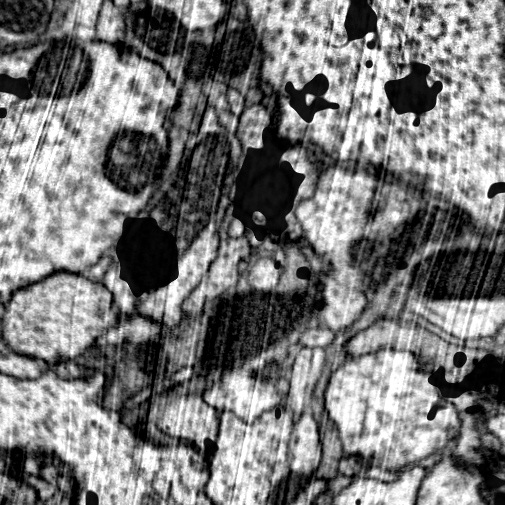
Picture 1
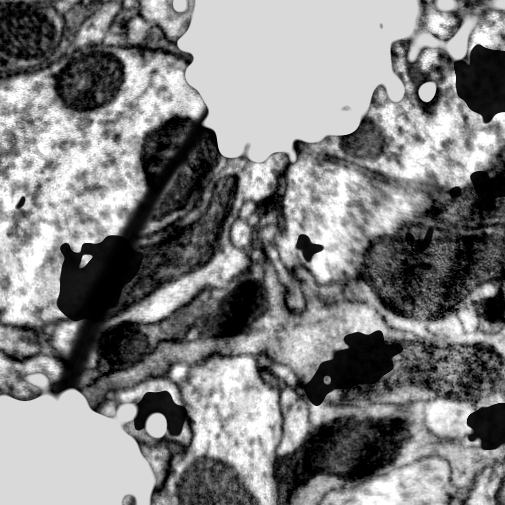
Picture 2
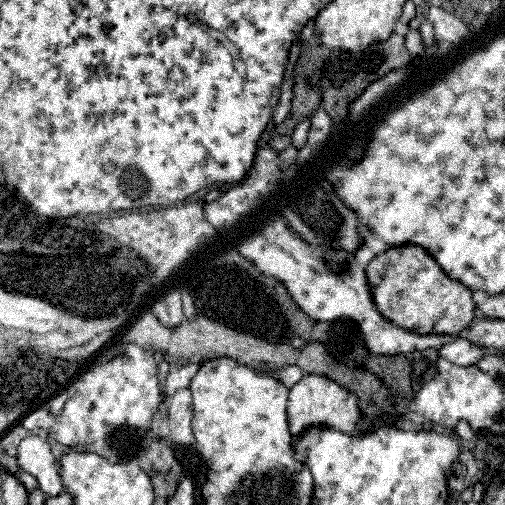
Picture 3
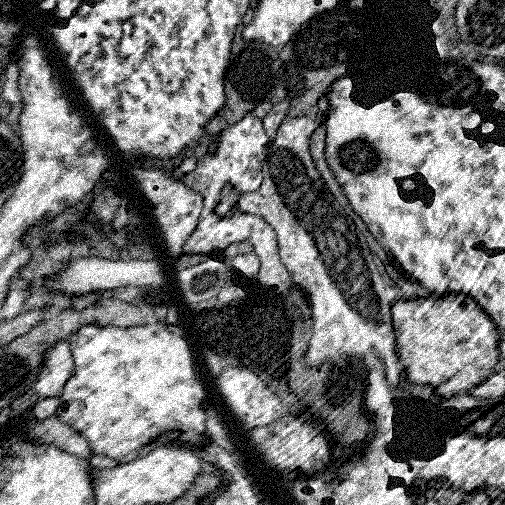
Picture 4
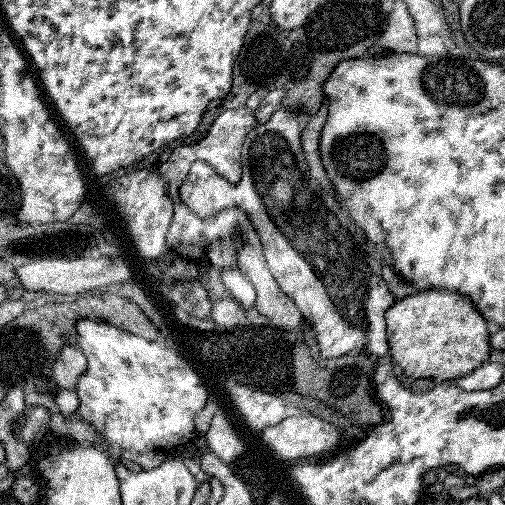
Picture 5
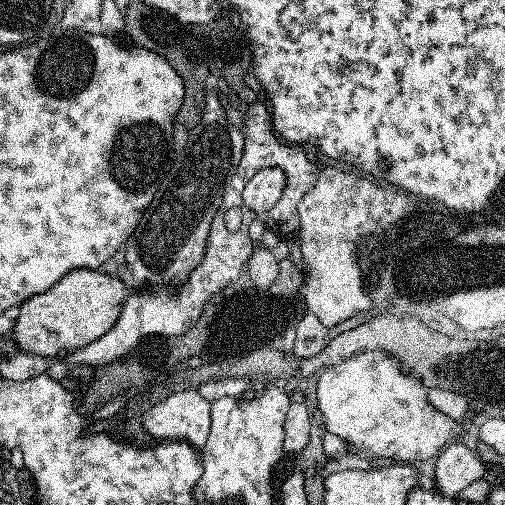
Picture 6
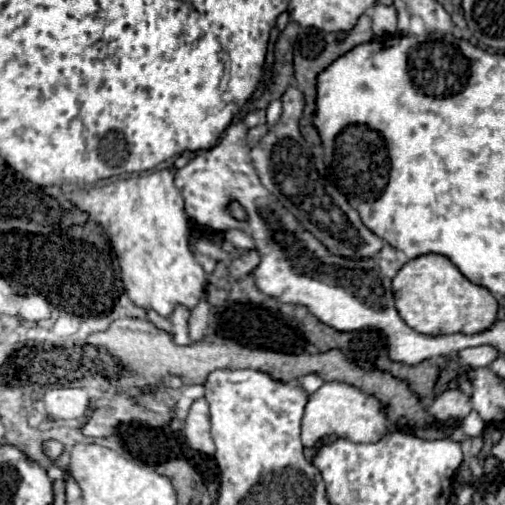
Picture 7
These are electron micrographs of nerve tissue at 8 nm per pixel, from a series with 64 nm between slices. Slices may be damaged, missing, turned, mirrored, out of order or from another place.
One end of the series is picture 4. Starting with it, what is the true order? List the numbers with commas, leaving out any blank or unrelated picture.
4, 5, 1, 6, 3, 7, 2

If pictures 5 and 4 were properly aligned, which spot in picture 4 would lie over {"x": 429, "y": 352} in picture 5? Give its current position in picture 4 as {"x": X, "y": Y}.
{"x": 436, "y": 354}

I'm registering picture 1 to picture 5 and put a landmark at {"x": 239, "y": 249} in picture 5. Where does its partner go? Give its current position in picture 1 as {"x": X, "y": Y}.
{"x": 241, "y": 234}

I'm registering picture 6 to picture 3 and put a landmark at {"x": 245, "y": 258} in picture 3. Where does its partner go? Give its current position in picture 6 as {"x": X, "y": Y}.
{"x": 237, "y": 281}

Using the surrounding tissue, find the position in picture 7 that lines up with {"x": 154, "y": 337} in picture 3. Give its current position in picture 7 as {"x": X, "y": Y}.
{"x": 166, "y": 359}

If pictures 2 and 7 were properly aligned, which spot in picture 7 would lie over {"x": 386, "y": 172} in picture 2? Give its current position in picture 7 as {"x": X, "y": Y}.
{"x": 93, "y": 176}

